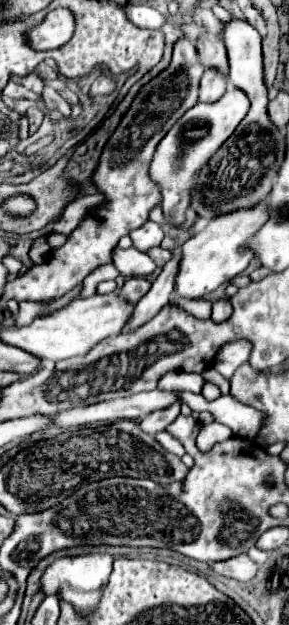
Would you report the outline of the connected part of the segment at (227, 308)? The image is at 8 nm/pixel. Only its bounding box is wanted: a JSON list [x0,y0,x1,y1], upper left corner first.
[212,299,234,321]

